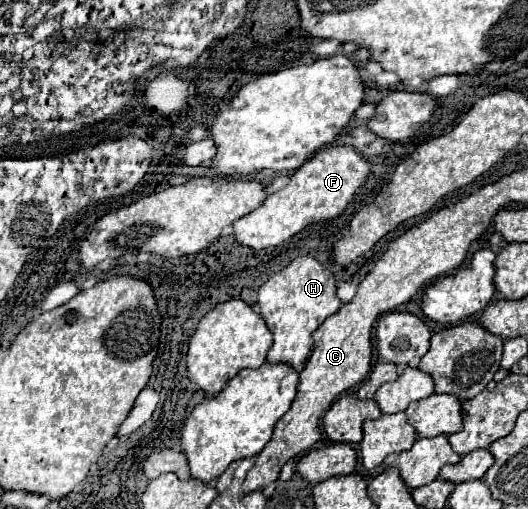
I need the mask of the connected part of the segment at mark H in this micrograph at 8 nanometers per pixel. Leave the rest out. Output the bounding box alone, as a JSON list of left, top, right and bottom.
[258,256,342,372]

